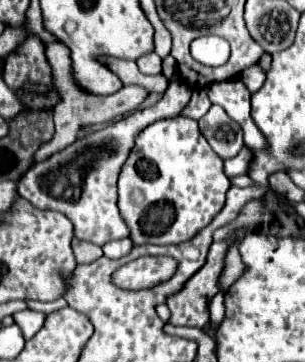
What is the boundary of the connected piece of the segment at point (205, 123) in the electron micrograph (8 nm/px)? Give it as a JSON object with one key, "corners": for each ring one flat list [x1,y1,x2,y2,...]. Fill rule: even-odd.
{"corners":[[213,104,209,108,209,111,199,118,199,128,201,128,201,134,207,138,209,146,223,158,231,158,231,156,237,156,239,148,243,146,243,134,241,134,241,128,239,126,233,126,233,120,227,118,225,110,217,104],[211,108,213,114,217,116,212,116],[221,114,221,116,219,116],[225,114,225,116,223,116]]}

